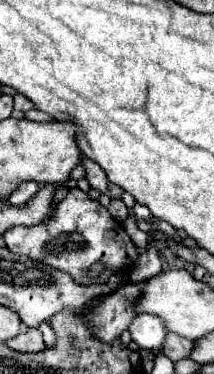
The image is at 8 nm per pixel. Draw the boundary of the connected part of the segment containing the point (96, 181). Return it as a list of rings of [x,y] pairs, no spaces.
[[[83,157],[83,167],[87,169],[87,181],[89,181],[89,185],[91,185],[93,189],[97,189],[97,191],[101,191],[101,193],[105,193],[105,195],[109,195],[109,197],[113,197],[113,199],[119,199],[119,197],[125,193],[123,189],[119,189],[119,185],[109,183],[107,175],[103,173],[103,169],[101,169],[95,161]]]

